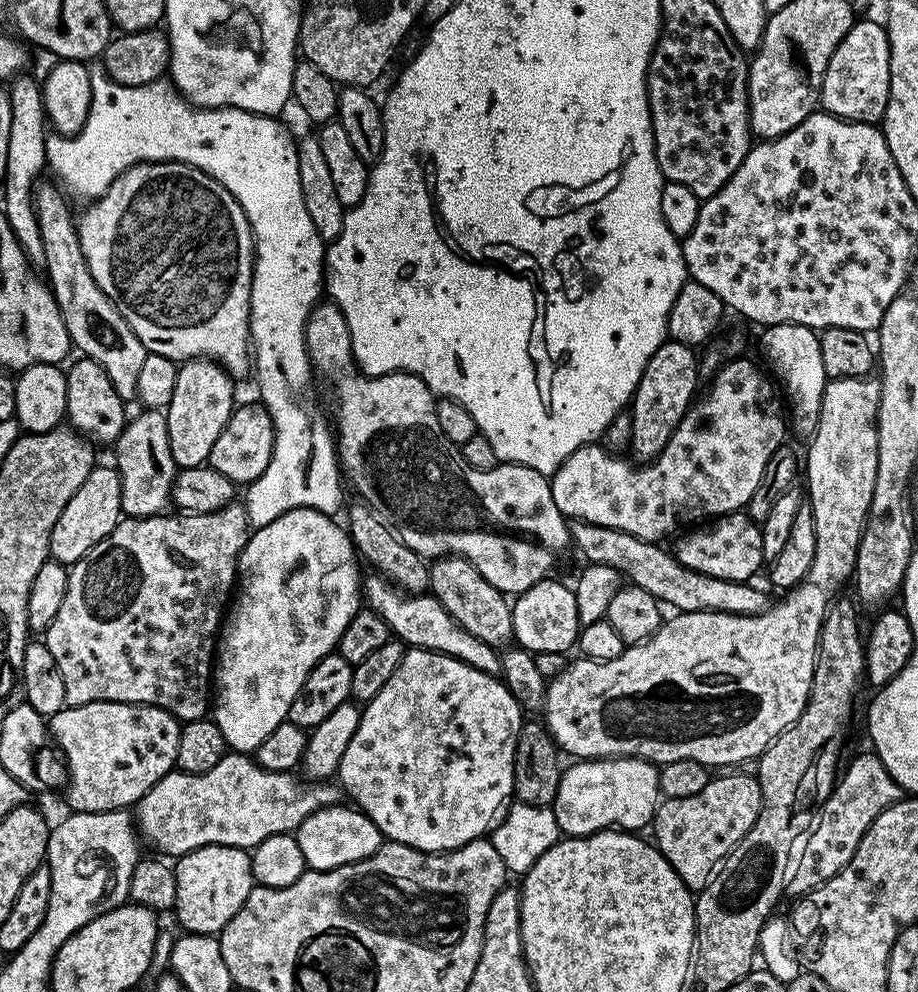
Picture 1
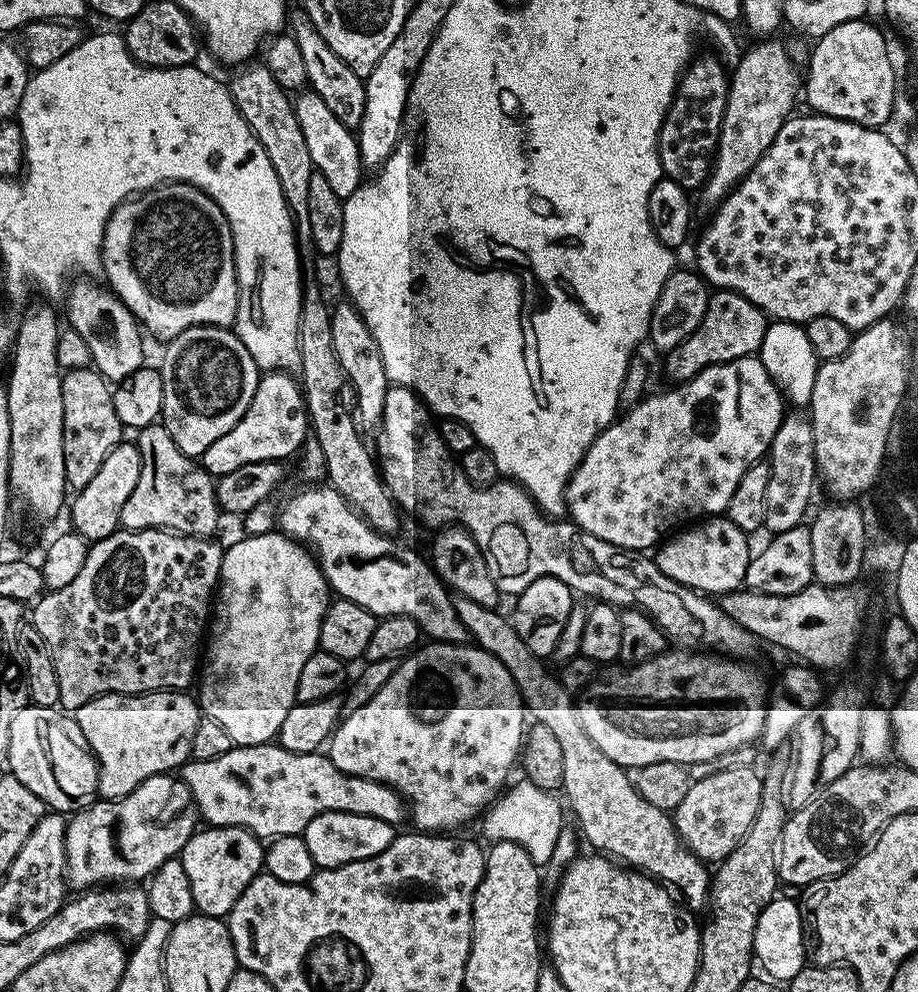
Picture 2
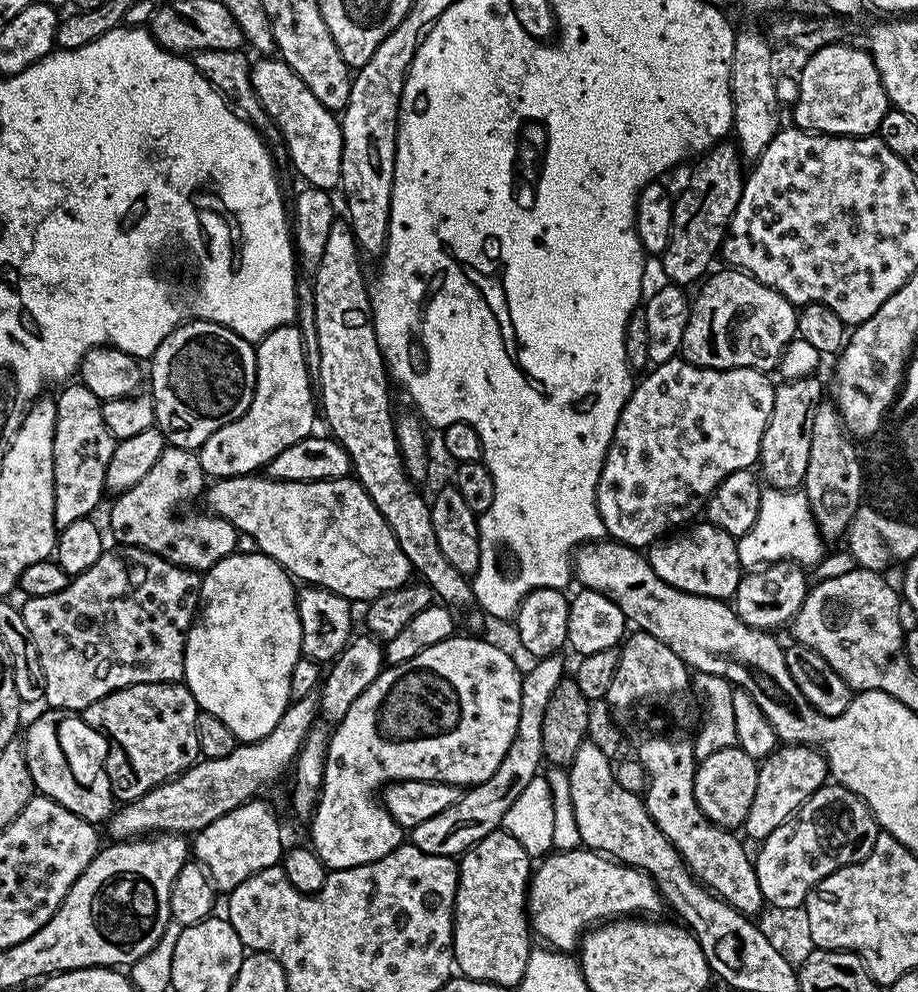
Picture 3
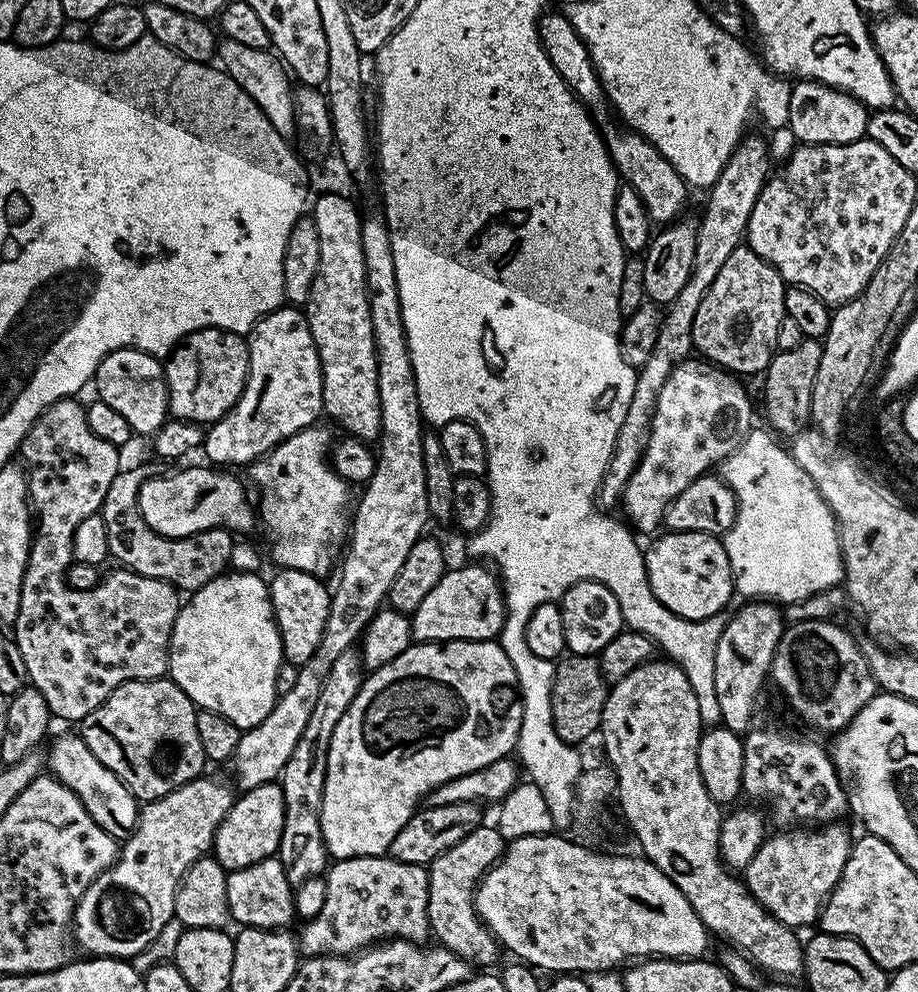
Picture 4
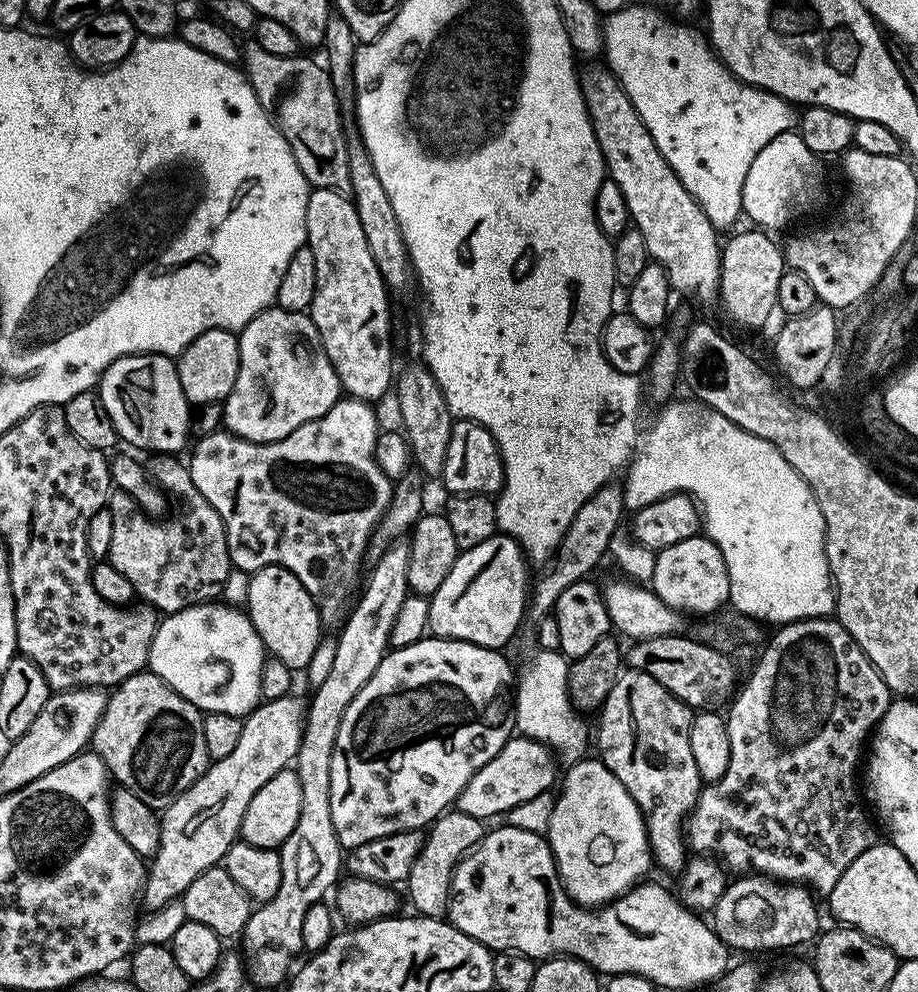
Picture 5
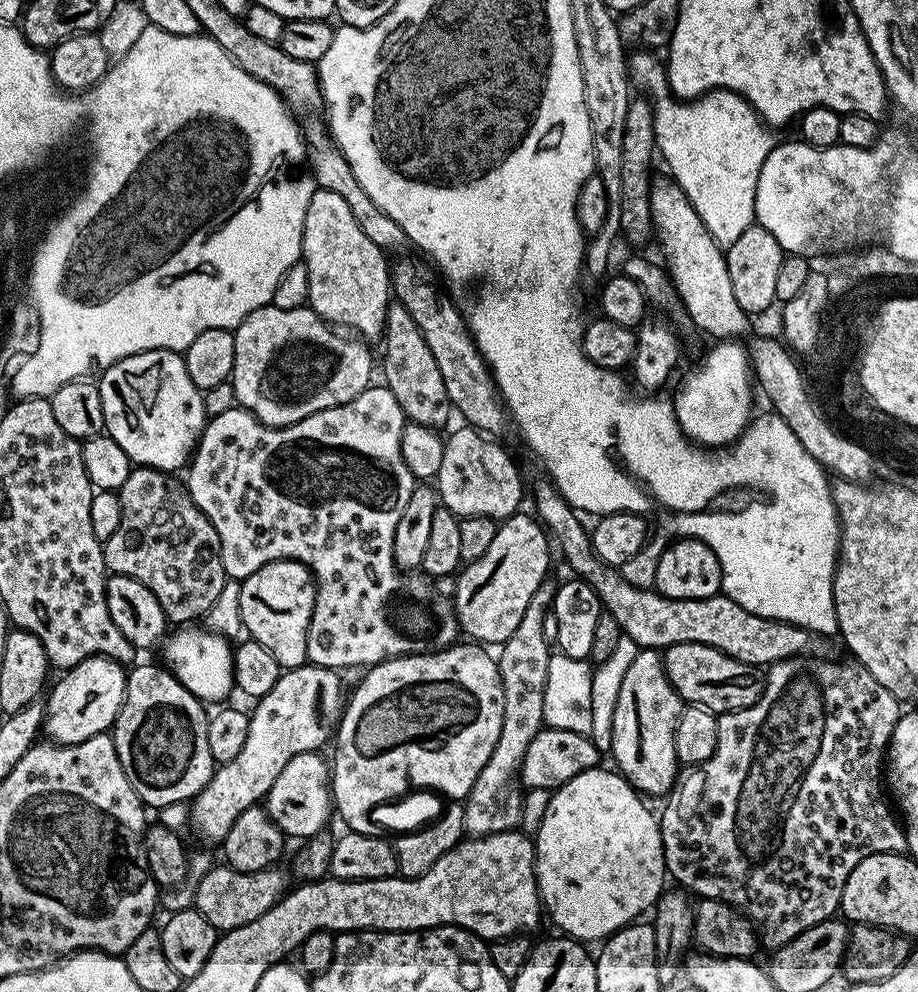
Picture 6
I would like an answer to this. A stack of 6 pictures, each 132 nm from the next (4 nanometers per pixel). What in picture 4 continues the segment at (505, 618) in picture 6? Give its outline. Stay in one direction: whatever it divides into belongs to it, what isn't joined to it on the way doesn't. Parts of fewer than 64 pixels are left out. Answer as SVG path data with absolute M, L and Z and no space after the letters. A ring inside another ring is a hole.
M468 562L461 568L449 567L442 582L426 594L422 606L410 613L413 641L422 644L438 644L446 640L496 640L504 625L504 593L497 573L480 562Z

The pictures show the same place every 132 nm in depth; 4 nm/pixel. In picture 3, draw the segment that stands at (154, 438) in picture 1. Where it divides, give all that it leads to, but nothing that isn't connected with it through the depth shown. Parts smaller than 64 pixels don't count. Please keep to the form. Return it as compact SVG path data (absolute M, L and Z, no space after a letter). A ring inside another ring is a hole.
M165 447L163 454L154 462L146 478L130 490L119 493L112 504L112 513L108 516L107 531L117 545L138 547L142 551L160 555L163 560L177 564L180 568L191 568L193 572L205 573L222 558L237 551L238 533L235 526L221 516L176 517L180 504L192 504L206 492L206 477L200 457L190 448Z

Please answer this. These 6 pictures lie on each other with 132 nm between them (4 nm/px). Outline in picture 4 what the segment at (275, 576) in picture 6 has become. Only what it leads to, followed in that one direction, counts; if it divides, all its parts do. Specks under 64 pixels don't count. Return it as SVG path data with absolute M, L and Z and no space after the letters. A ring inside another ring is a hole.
M280 568L277 573L268 584L272 619L280 631L285 661L299 666L308 661L310 654L318 650L318 642L322 642L322 630L326 630L326 618L330 614L332 601L330 588L324 585L325 581L321 577L313 576L311 572Z

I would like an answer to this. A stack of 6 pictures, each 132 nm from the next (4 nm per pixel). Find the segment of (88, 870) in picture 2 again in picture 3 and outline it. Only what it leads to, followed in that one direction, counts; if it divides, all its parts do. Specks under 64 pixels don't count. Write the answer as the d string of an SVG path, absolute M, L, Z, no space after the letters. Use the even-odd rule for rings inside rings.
M315 695L301 700L292 700L282 714L278 726L266 734L266 738L237 743L236 749L226 758L213 760L197 759L185 768L179 776L157 784L138 799L125 803L113 811L106 822L106 829L113 841L134 840L149 834L195 834L201 832L210 822L230 814L238 806L259 797L267 784L272 784L284 771L293 767L306 734L317 723L318 700Z

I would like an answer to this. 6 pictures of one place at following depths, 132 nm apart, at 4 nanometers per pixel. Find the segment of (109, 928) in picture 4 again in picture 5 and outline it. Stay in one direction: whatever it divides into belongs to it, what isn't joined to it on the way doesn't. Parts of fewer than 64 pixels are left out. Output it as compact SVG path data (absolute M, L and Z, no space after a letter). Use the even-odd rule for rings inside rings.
M289 694L277 700L264 700L256 705L255 710L243 717L242 739L238 747L230 754L230 758L213 760L199 778L184 791L169 808L163 809L160 816L160 848L151 857L146 868L146 879L142 893L142 904L148 910L157 910L172 901L179 901L183 897L186 886L198 878L206 870L217 867L223 861L230 846L237 843L242 818L246 814L246 806L250 806L250 798L274 778L283 768L289 767L298 754L300 739L304 733L304 715L306 704L299 700L296 694Z

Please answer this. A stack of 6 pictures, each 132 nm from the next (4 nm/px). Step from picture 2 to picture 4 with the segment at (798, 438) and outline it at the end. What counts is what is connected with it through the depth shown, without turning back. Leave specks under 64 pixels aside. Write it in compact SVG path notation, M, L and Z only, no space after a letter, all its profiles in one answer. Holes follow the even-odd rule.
M807 338L799 342L794 348L777 351L762 378L764 412L768 415L769 424L767 427L780 438L795 438L801 435L812 419L813 386L821 357L821 343Z

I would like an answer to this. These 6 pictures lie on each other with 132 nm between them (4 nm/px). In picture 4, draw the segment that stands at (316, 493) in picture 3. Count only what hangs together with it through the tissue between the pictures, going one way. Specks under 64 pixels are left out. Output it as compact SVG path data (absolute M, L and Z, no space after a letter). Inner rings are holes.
M184 468L181 472L172 472L169 476L152 476L145 479L138 490L138 506L146 526L159 536L171 540L193 536L211 528L227 528L233 534L248 532L257 527L258 516L254 504L248 501L245 481L231 476L231 471L208 468Z

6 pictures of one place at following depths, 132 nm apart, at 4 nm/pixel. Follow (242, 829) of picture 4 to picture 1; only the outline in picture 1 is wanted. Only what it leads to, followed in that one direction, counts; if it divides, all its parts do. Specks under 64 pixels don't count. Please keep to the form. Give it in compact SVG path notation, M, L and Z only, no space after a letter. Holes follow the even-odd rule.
M215 844L187 852L175 861L174 871L178 886L174 915L185 933L216 936L242 910L254 887L252 857L245 849L234 846Z

